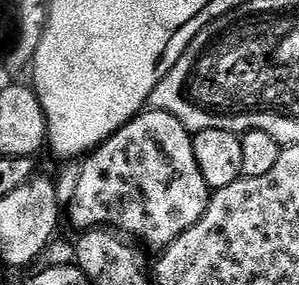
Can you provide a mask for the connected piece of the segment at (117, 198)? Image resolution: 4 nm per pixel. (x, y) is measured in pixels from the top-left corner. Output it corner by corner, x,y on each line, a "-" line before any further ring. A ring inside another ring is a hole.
161,109
144,111
133,117
99,149
87,154
85,165
79,166
78,191
74,191
74,199
66,206
67,220
68,217
72,220
76,231
111,227
123,231
129,238
144,240
149,250
167,249
174,239
190,231
190,227
202,219
208,206
210,190
206,179
202,179
198,159
194,159
192,138
193,134
181,121

